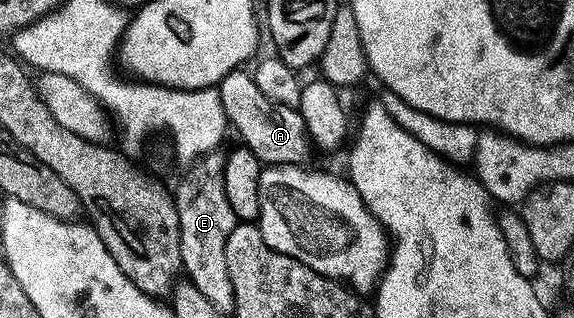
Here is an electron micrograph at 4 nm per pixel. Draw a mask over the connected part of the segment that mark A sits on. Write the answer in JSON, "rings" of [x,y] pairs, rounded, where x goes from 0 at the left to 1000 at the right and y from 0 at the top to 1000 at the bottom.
{"rings":[[[416,214],[389,239],[378,274],[383,289],[383,314],[390,327],[390,352],[394,355],[395,387],[416,421],[420,456],[430,459],[434,472],[449,494],[451,509],[474,522],[526,522],[540,497],[540,472],[544,475],[544,450],[540,418],[533,412],[533,393],[526,374],[526,355],[509,333],[490,333],[474,314],[467,314],[467,302],[460,302],[460,289],[453,289],[453,277],[446,277],[446,252],[441,230],[434,217]]]}

